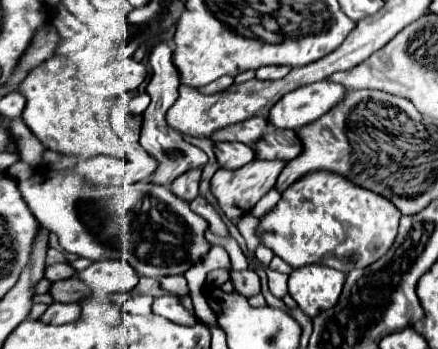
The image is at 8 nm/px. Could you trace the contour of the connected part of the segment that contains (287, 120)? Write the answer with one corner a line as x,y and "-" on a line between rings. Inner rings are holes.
330,80
306,84
278,100
278,104
270,110
270,124
274,128
298,130
340,104
346,98
346,92
346,86

